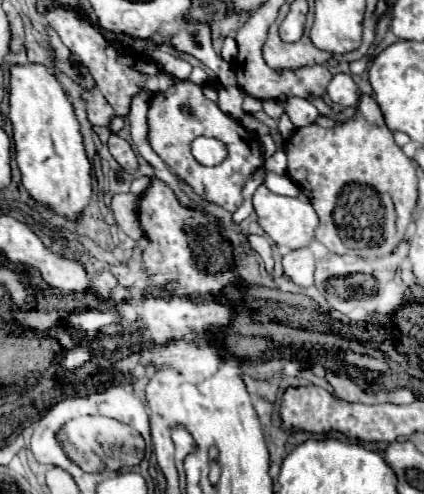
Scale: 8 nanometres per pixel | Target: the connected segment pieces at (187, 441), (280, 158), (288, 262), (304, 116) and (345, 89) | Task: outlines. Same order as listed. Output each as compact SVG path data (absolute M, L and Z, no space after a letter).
M177 427L173 431L173 443L175 443L175 465L183 475L183 459L195 451L195 441L183 427Z
M281 149L275 151L275 155L265 161L265 165L267 165L267 169L271 169L271 171L283 175L285 169L287 169L287 155L285 155L285 151L281 151Z
M297 249L297 251L289 251L283 255L283 275L307 289L313 285L313 271L315 271L315 263L313 263L313 255L309 249Z
M289 97L287 101L283 101L283 107L285 107L285 113L289 115L291 123L295 127L305 127L305 125L311 125L315 123L315 119L319 117L315 105L307 99L299 99L299 97Z
M339 73L331 79L329 87L327 87L327 95L339 103L339 105L345 105L345 107L353 107L357 105L359 101L359 87L355 85L355 81L351 79L351 75L345 75L345 73Z

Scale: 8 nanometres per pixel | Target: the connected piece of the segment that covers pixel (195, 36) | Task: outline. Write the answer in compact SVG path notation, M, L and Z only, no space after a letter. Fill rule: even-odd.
M181 21L181 27L171 37L171 43L173 43L173 47L197 57L205 67L209 67L215 75L219 75L219 81L225 87L235 85L235 73L233 73L231 65L225 63L221 57L217 57L213 45L211 45L211 35L209 35L207 23Z

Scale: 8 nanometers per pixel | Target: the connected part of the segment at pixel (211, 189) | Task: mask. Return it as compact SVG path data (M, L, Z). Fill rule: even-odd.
M177 81L175 85L171 85L171 89L151 97L147 125L149 125L149 133L147 133L149 145L181 181L185 181L201 199L215 203L229 213L237 211L237 207L243 203L241 191L245 181L255 169L263 167L263 155L255 135L245 131L239 121L227 117L213 101L203 97L199 85L183 83L183 81ZM183 107L187 111L183 111ZM197 135L209 135L223 141L229 151L227 159L217 167L199 165L189 151L189 145Z

